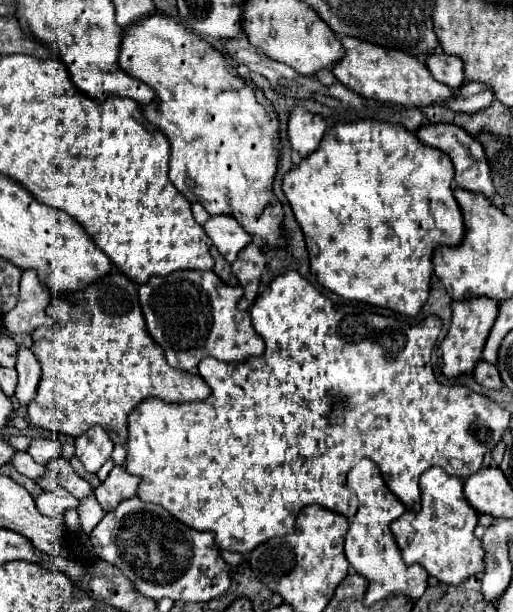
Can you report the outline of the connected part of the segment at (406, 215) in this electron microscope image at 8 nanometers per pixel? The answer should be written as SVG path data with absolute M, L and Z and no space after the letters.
M358 120L358 122L344 122L344 124L336 124L334 126L334 134L324 134L318 150L314 150L312 154L304 156L300 160L300 164L292 166L286 176L284 176L284 184L282 190L292 206L292 212L296 216L296 222L300 224L302 232L304 232L304 240L306 240L306 248L310 254L310 268L312 274L316 276L316 280L320 282L320 286L328 288L330 292L342 296L346 300L358 300L359 302L368 302L372 306L380 306L380 308L388 308L406 316L416 316L422 308L422 304L428 298L428 288L430 288L430 276L432 276L432 252L436 246L448 244L448 246L456 246L462 240L462 232L464 232L464 220L458 208L458 202L452 194L452 178L454 178L454 166L450 162L450 158L442 152L436 150L432 146L426 146L420 142L420 138L406 130L402 124L392 124L392 122L380 122L380 120Z

